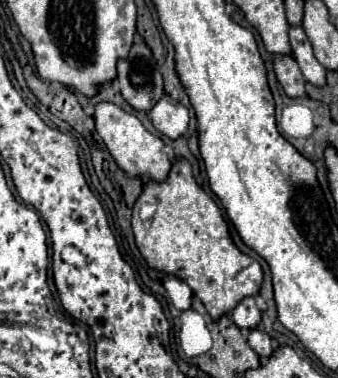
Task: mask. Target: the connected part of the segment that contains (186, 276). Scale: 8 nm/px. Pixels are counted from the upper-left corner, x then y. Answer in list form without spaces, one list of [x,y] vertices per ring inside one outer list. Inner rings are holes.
[[[177,159],[171,165],[165,181],[145,183],[133,207],[131,227],[135,233],[135,243],[145,261],[153,269],[183,279],[193,289],[195,297],[201,299],[213,321],[217,321],[225,311],[231,311],[231,307],[235,307],[239,299],[259,293],[263,281],[261,265],[255,263],[251,257],[243,255],[233,245],[219,207],[195,183],[187,159]],[[147,201],[157,201],[157,211],[149,229],[145,229],[139,221],[139,207]]]

